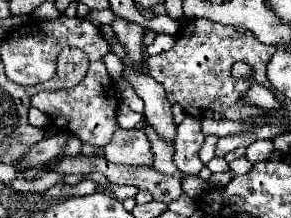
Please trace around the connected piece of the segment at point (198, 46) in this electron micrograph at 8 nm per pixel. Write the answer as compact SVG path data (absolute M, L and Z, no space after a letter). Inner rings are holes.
M189 19L187 23L181 23L181 31L177 35L177 43L173 49L147 57L147 71L153 79L157 79L167 99L173 105L179 105L187 115L195 119L229 119L229 113L241 115L241 117L257 117L259 113L253 113L251 107L241 107L239 99L241 95L251 87L251 83L261 83L265 87L271 87L267 81L267 63L273 57L275 47L263 45L249 29L235 27L235 25L223 25L209 19ZM243 61L249 67L253 67L253 81L251 77L235 79L231 77L231 65Z

